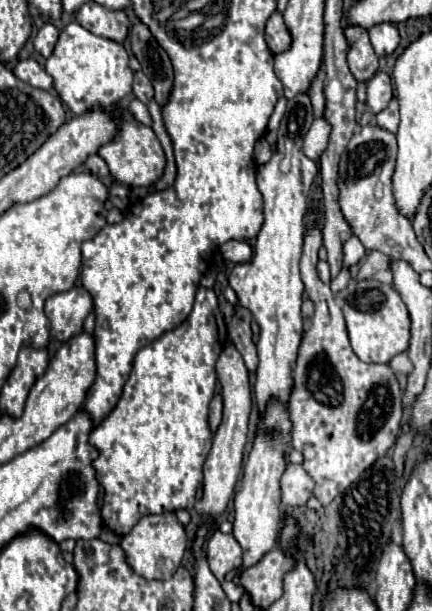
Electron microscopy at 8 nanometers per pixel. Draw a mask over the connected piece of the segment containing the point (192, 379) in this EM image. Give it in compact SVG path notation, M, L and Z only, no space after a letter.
M200 287L198 293L196 293L196 301L194 301L194 307L192 307L192 313L186 317L186 321L182 321L176 329L160 335L156 341L148 343L146 347L142 347L136 357L134 357L134 365L132 365L132 373L124 385L124 391L122 391L122 397L120 401L116 403L116 407L110 411L110 415L98 425L92 429L90 433L90 439L88 443L98 451L98 457L96 461L92 461L92 467L96 469L96 479L100 481L102 489L104 489L104 499L102 499L102 507L100 507L100 517L102 517L102 525L124 537L126 533L130 533L130 529L144 517L144 515L154 515L154 513L166 513L166 511L178 511L178 509L192 509L194 503L196 503L196 489L200 487L202 483L202 465L204 465L204 459L212 447L212 431L208 427L208 405L210 405L210 399L214 397L214 387L216 387L216 371L214 371L214 365L216 365L216 359L218 359L218 349L220 349L220 343L218 343L218 337L220 337L220 331L218 331L218 321L216 321L216 313L218 313L218 299L216 299L216 293L212 289L204 289Z

